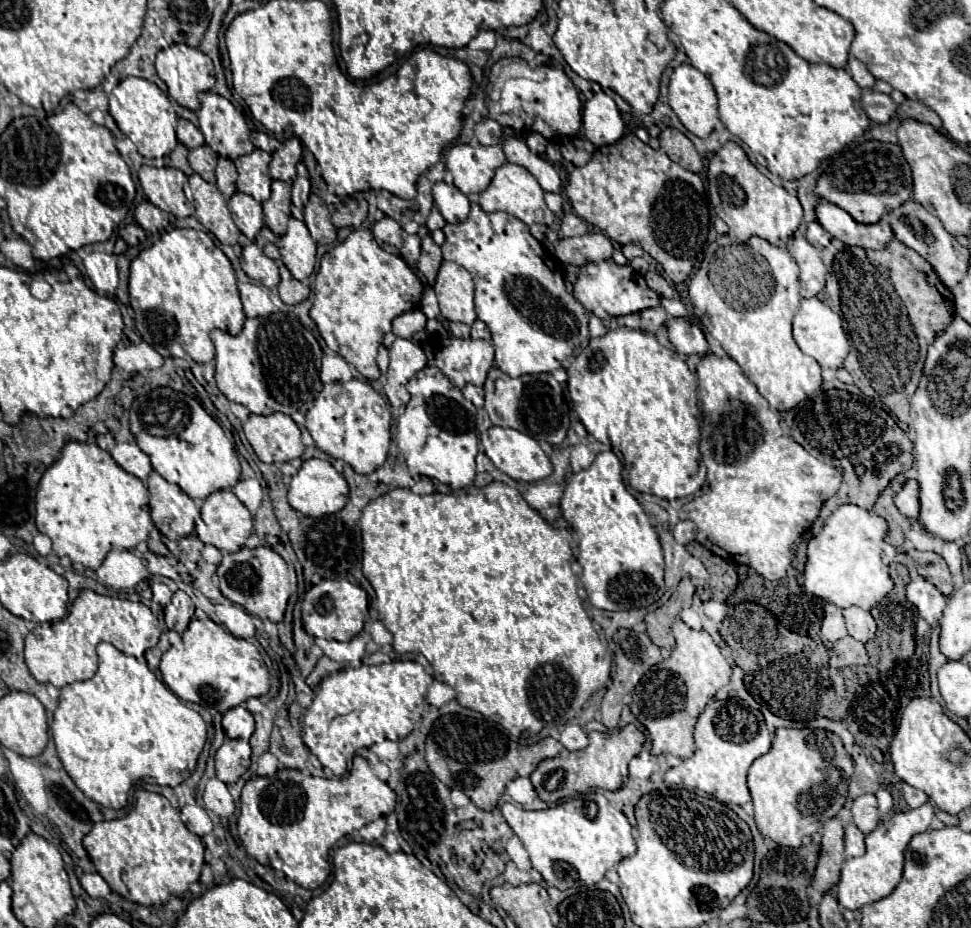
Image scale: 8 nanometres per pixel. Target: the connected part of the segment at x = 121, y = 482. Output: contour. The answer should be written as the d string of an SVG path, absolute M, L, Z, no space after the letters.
M68 442L60 450L58 460L40 478L36 492L36 528L52 540L56 556L66 556L70 562L80 562L96 570L110 550L132 550L138 542L148 540L154 528L148 508L148 490L136 476L120 470L106 450L88 442Z

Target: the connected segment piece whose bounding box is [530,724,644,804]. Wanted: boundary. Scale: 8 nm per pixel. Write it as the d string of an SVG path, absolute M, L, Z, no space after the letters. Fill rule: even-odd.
M628 724L618 732L590 732L590 744L584 750L562 752L560 756L542 760L532 772L530 780L538 792L538 798L548 804L556 804L562 798L582 794L588 788L618 790L628 774L628 762L640 754L642 744L644 734L634 724Z

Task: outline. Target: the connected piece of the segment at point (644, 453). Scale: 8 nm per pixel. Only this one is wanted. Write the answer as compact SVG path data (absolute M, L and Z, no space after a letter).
M630 328L610 330L602 338L592 338L588 348L566 366L571 408L588 434L602 444L611 443L611 451L622 462L622 479L638 492L656 494L666 500L696 494L706 481L706 467L700 460L700 408L696 396L696 374L672 350L658 344L654 334Z

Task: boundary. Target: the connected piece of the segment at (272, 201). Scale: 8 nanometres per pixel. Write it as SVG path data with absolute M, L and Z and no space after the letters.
M272 182L272 196L262 204L264 208L264 224L276 234L282 236L286 232L290 220L290 186L286 182Z

